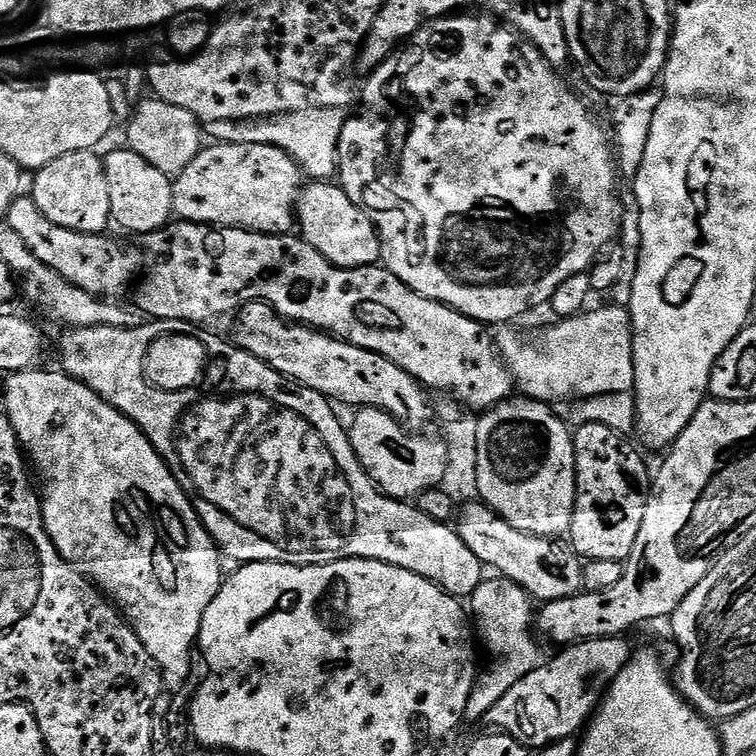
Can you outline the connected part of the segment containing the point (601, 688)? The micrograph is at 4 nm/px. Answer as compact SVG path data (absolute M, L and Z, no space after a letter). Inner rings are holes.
M611 636L601 640L581 640L578 644L569 644L563 649L561 656L556 656L552 661L541 663L518 686L506 690L505 696L485 714L483 723L489 729L497 732L505 732L518 742L525 744L530 750L545 748L547 744L557 744L560 740L571 740L592 719L600 701L604 699L611 688L614 678L627 666L632 659L633 645L627 644L627 639Z

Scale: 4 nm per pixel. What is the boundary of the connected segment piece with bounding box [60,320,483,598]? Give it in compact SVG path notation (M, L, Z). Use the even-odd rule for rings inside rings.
M152 320L148 324L140 324L137 328L127 328L121 326L118 328L109 328L107 326L102 328L68 328L65 331L65 336L60 340L60 360L63 371L72 379L80 381L81 384L86 385L90 390L94 390L107 404L114 406L126 418L130 418L137 424L143 431L144 437L154 446L154 450L159 456L164 459L166 466L174 474L174 478L182 486L182 490L192 499L192 505L196 507L196 513L200 515L200 521L203 522L205 530L212 536L213 542L216 547L220 549L225 557L228 556L232 560L240 560L241 565L246 564L329 564L335 560L377 560L378 562L386 562L398 566L402 570L410 570L414 574L418 574L422 578L426 578L432 584L437 584L443 592L449 592L452 596L457 598L471 597L472 592L479 586L482 576L482 565L474 553L470 550L470 546L466 546L466 542L462 542L459 531L455 527L449 526L442 521L436 521L432 517L419 511L416 506L403 500L393 500L390 496L385 496L375 484L372 483L371 478L366 474L366 470L358 462L358 458L352 449L352 438L347 427L344 428L340 425L340 420L336 417L337 409L334 407L333 401L329 400L327 396L318 394L314 390L310 390L304 384L297 384L296 381L288 379L287 376L278 374L278 370L271 368L266 362L262 362L258 358L254 358L250 353L242 351L242 349L235 343L223 340L220 336L215 336L212 332L207 332L209 329L204 326L197 326L194 324L187 324L185 320Z

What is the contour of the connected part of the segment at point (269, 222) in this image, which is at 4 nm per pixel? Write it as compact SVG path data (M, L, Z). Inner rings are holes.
M212 142L201 147L200 153L172 180L172 210L180 220L195 224L210 224L217 228L245 228L251 232L265 232L271 236L293 231L296 203L300 200L300 168L280 148L269 144L226 144Z

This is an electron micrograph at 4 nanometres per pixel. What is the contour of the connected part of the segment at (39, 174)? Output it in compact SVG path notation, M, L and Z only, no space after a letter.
M95 151L66 154L35 173L36 181L32 184L30 195L33 202L38 206L38 210L42 210L42 214L46 214L46 218L50 218L50 222L54 222L58 226L66 226L75 232L100 234L107 229L104 227L110 224L112 220L110 190L106 182L103 159L99 155L96 157L96 155Z

